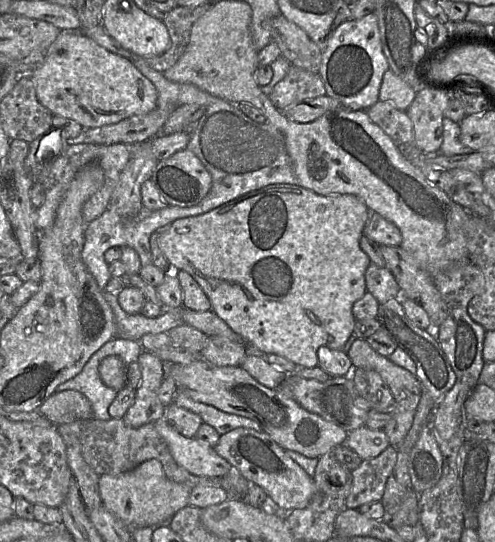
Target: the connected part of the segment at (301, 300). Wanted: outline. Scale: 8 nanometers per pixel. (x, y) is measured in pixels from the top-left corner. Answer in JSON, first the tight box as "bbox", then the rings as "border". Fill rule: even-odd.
{"bbox":[158,184,372,368],"border":[[[272,184],[248,192],[209,212],[197,216],[179,218],[172,222],[159,236],[158,245],[172,270],[189,273],[201,286],[211,302],[211,310],[221,318],[235,333],[240,335],[249,347],[249,352],[262,355],[277,354],[297,367],[314,368],[318,366],[317,350],[327,347],[340,350],[352,336],[356,319],[352,313],[353,304],[367,292],[365,272],[372,263],[360,247],[360,238],[369,219],[369,208],[359,197],[351,194],[321,195],[293,184]]]}

